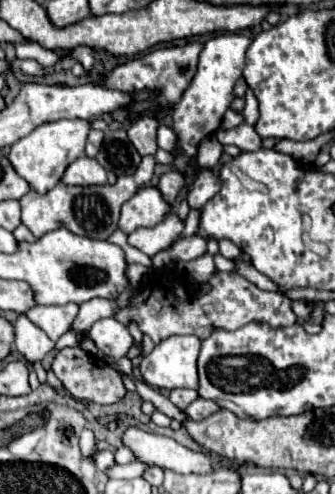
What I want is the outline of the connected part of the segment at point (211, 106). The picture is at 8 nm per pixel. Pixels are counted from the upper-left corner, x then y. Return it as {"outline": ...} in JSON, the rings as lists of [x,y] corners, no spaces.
{"outline":[[[224,33],[224,35],[212,37],[204,45],[204,51],[200,53],[200,61],[198,61],[198,71],[172,113],[172,121],[174,121],[172,127],[174,127],[174,133],[178,135],[176,149],[172,151],[174,155],[184,151],[194,157],[202,137],[218,131],[222,115],[226,113],[226,109],[230,107],[234,99],[232,89],[234,89],[234,83],[242,77],[244,55],[250,43],[252,41],[240,33]]]}

